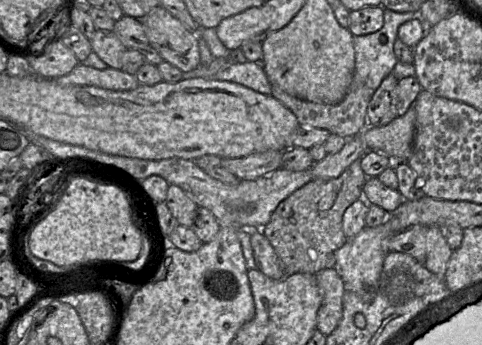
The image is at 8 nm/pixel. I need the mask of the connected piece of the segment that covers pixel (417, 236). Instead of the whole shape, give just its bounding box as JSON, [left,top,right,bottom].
[386,225,452,278]

